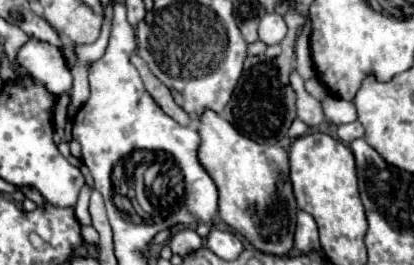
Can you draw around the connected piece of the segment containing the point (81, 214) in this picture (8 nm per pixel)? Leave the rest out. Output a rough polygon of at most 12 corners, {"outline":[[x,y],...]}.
{"outline":[[85,184],[74,207],[81,225],[91,225],[92,189]]}

